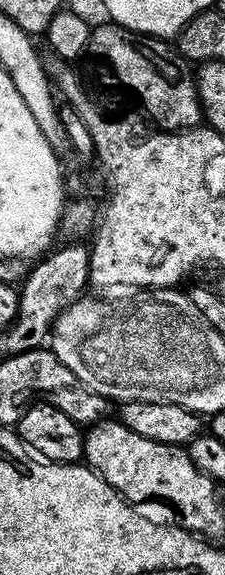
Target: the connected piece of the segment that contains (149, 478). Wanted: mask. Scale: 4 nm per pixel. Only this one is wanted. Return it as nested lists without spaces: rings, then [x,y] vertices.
[[[101,420],[95,424],[89,425],[84,430],[84,456],[83,461],[86,463],[88,469],[93,470],[99,478],[106,484],[110,484],[110,488],[114,488],[116,493],[129,504],[141,504],[140,502],[148,502],[151,498],[157,498],[160,502],[168,502],[168,506],[173,511],[180,507],[180,494],[196,494],[198,488],[196,486],[202,486],[206,480],[202,480],[202,472],[189,458],[187,449],[183,446],[167,446],[166,444],[158,444],[158,440],[146,440],[146,436],[138,436],[138,432],[130,432],[130,428],[126,428],[126,424],[119,420]]]

